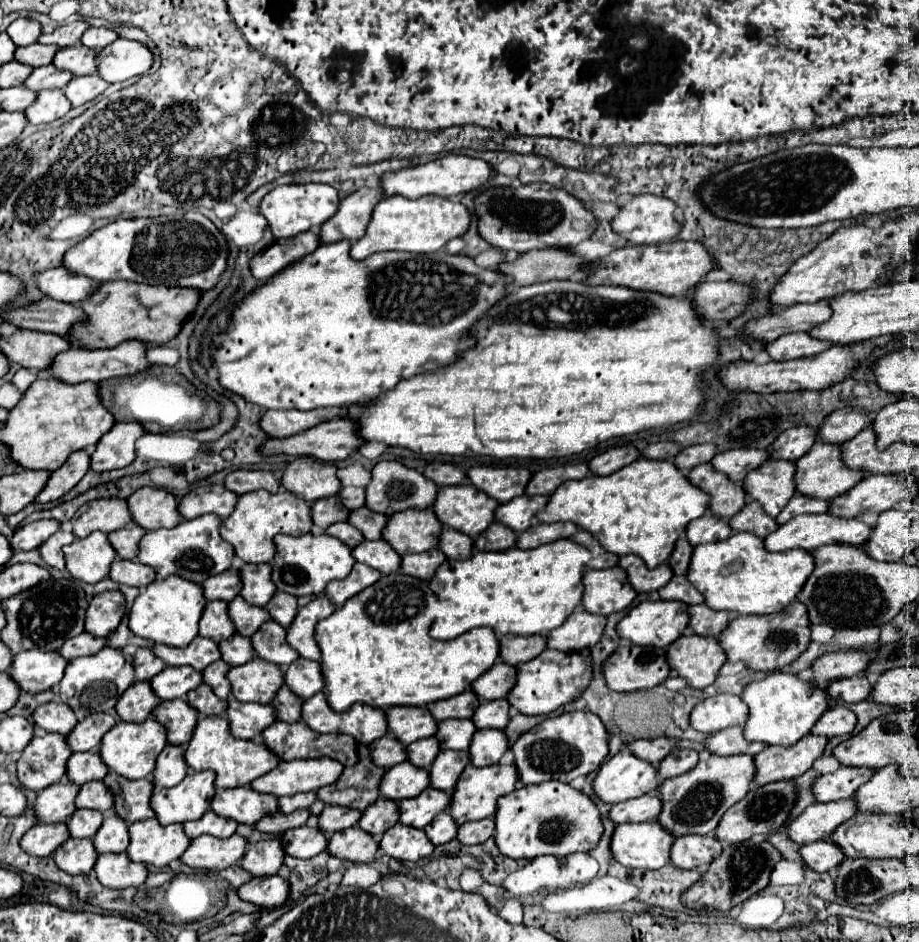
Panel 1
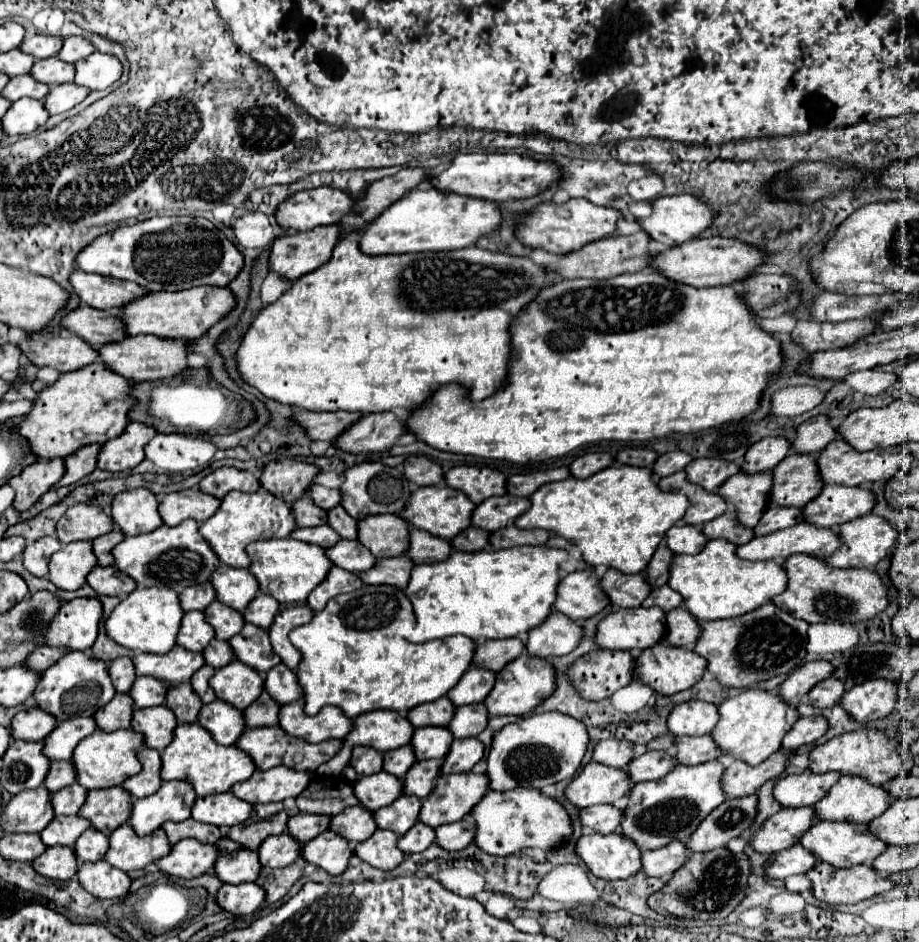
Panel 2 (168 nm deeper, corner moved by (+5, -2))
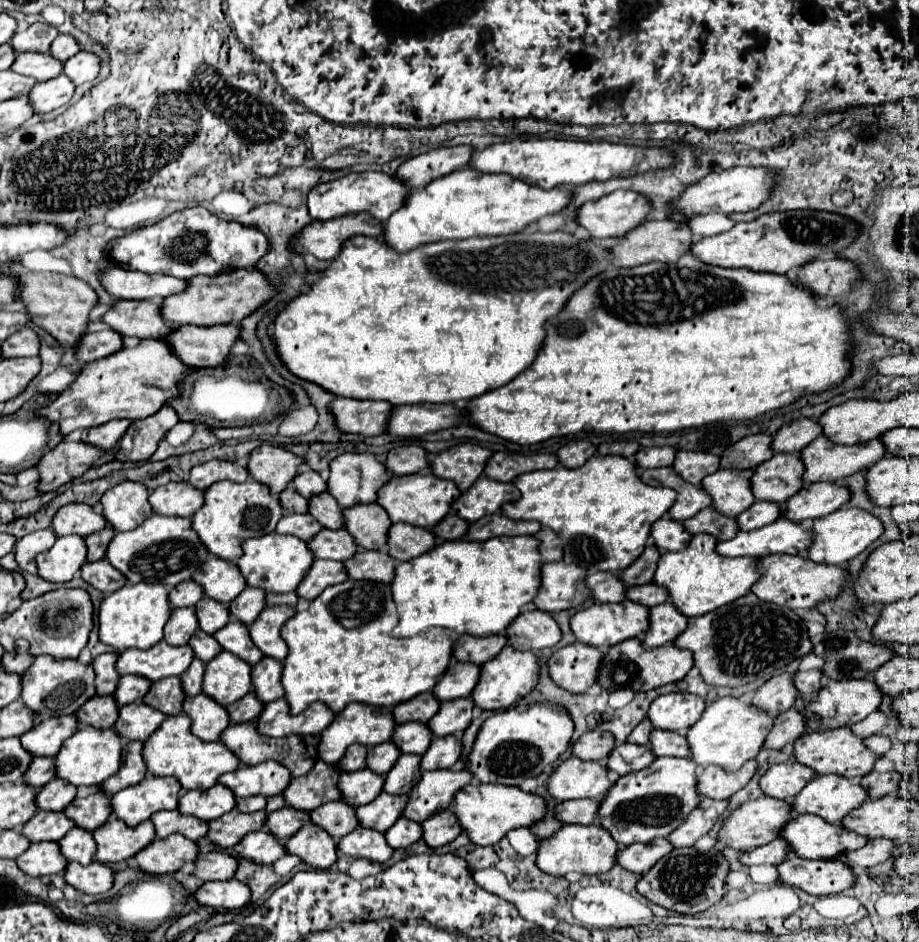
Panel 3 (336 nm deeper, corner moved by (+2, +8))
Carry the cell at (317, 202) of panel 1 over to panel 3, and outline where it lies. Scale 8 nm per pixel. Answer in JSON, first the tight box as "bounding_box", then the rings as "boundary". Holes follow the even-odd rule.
{"bounding_box":[309,171,407,223],"boundary":[[[365,171],[361,173],[349,173],[345,177],[339,177],[335,181],[327,181],[327,183],[319,183],[309,191],[309,215],[315,221],[325,221],[325,219],[333,219],[333,217],[341,217],[347,213],[359,213],[359,211],[367,211],[374,218],[383,223],[385,219],[389,219],[389,215],[401,207],[403,199],[407,195],[407,189],[399,183],[399,179],[379,173],[379,171]]]}

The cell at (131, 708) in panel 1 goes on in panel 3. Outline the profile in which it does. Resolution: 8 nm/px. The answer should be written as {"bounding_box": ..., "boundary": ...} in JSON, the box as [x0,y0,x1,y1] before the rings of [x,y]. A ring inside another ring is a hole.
{"bounding_box":[77,695,119,729],"boundary":[[[95,695],[77,711],[81,725],[91,725],[95,729],[111,729],[119,717],[119,705],[113,695]]]}

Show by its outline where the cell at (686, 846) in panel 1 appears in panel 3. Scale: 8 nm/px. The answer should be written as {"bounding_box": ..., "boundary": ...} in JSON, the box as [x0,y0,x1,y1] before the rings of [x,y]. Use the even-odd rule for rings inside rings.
{"bounding_box":[617,839,673,873],"boundary":[[[655,839],[653,843],[633,843],[631,847],[625,847],[621,855],[617,855],[617,863],[627,871],[645,873],[669,851],[673,851],[669,839]]]}

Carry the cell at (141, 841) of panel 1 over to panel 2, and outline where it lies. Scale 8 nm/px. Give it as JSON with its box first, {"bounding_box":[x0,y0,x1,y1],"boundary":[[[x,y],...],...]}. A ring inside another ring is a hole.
{"bounding_box":[104,823,170,871],"boundary":[[[122,823],[108,837],[110,849],[104,855],[104,861],[120,871],[144,869],[148,863],[170,853],[168,837],[162,829],[146,837],[138,837],[128,823]]]}

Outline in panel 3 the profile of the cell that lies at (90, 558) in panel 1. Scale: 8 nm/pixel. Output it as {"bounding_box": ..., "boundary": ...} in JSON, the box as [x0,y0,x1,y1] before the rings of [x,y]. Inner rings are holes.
{"bounding_box":[37,535,87,583],"boundary":[[[79,535],[59,537],[55,545],[37,555],[39,575],[47,581],[67,583],[81,571],[87,561],[87,545]]]}

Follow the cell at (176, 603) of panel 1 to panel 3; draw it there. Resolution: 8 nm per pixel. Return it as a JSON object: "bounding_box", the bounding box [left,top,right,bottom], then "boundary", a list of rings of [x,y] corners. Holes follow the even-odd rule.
{"bounding_box":[99,583,171,653],"boundary":[[[137,583],[125,585],[115,593],[109,593],[99,609],[99,639],[105,645],[115,647],[119,653],[137,647],[149,649],[163,641],[163,629],[171,615],[171,603],[165,587],[161,583]]]}

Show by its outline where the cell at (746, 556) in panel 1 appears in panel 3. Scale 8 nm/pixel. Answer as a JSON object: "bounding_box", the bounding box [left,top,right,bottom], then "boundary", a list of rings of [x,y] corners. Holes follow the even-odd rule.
{"bounding_box":[653,535,761,617],"boundary":[[[695,535],[693,543],[689,543],[685,551],[661,555],[653,583],[669,589],[669,597],[683,615],[699,617],[747,595],[753,583],[761,577],[757,571],[757,561],[759,559],[755,557],[719,555],[717,539],[713,539],[713,535]]]}

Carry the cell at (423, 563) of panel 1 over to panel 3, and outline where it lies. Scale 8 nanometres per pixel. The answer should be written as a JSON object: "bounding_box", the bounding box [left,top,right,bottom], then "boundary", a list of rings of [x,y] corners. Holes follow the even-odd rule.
{"bounding_box":[345,551,395,583],"boundary":[[[359,551],[353,559],[345,561],[345,569],[351,579],[367,579],[391,583],[395,577],[395,559],[387,551]]]}

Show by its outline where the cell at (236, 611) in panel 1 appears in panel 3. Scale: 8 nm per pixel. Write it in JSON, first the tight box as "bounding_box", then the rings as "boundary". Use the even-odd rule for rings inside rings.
{"bounding_box":[197,597,231,633],"boundary":[[[203,597],[197,605],[197,619],[199,619],[199,627],[207,633],[219,631],[221,627],[225,627],[231,621],[231,613],[229,607],[225,603],[217,603],[215,599]]]}

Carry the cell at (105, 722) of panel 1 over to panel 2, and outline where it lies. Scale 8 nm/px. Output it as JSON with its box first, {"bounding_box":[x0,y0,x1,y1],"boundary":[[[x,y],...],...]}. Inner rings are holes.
{"bounding_box":[42,717,96,761],"boundary":[[[74,717],[70,721],[62,721],[44,739],[42,753],[46,753],[50,761],[70,761],[74,747],[94,731],[96,723],[92,717]]]}

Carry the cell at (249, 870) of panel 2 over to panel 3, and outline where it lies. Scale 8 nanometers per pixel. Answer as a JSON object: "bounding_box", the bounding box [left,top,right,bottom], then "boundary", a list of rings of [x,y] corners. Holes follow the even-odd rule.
{"bounding_box":[195,851,237,881],"boundary":[[[211,851],[207,855],[199,855],[195,861],[195,875],[203,881],[225,881],[233,879],[237,873],[237,859],[223,851]]]}

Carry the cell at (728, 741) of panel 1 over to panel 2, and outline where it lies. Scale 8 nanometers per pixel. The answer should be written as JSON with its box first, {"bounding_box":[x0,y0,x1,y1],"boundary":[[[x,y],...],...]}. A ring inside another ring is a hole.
{"bounding_box":[674,735,718,765],"boundary":[[[710,735],[700,737],[674,737],[674,759],[680,765],[700,765],[706,761],[718,759],[718,747],[710,739]]]}

